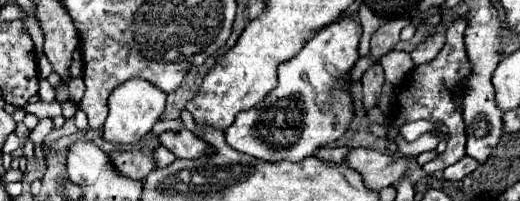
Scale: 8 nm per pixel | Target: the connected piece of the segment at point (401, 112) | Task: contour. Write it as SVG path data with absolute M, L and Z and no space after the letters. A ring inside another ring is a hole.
M466 19L452 21L452 25L448 27L448 41L442 47L442 51L436 55L436 59L414 67L394 91L394 103L392 103L392 125L394 127L402 127L404 123L410 123L414 119L440 121L448 127L448 147L434 161L426 163L426 173L444 171L446 167L454 165L466 155L466 127L460 115L460 107L454 99L464 89L462 85L464 85L464 79L468 79L468 71L472 71L472 63L468 63L468 55L464 51L466 25L468 25Z

